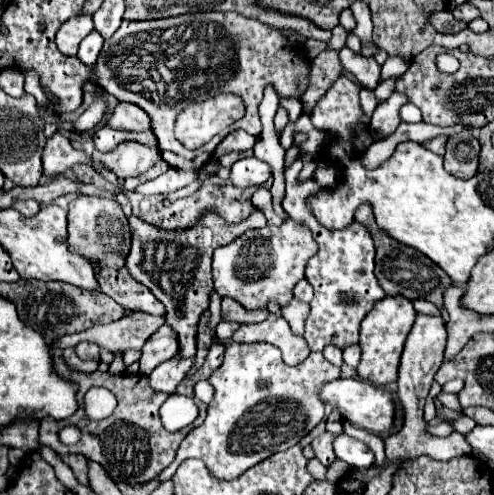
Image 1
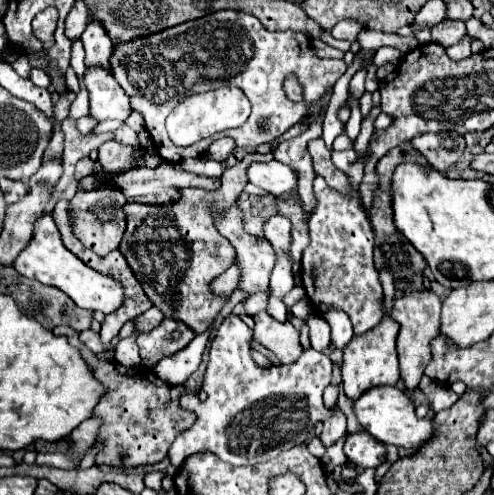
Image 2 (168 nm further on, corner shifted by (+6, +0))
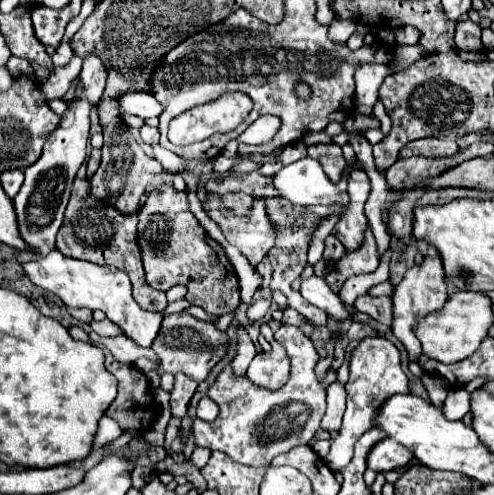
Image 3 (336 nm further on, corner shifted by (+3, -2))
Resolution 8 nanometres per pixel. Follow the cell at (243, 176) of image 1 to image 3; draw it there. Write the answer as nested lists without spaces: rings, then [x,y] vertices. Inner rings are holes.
[[[303,158],[273,176],[273,184],[279,194],[299,206],[331,206],[331,204],[349,204],[349,194],[341,192],[329,176],[323,172],[321,164],[315,158]]]

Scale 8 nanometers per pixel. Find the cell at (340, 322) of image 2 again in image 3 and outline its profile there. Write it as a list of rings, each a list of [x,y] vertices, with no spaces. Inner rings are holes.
[[[313,274],[311,278],[301,280],[301,296],[307,302],[311,302],[313,306],[317,306],[317,308],[325,310],[327,314],[331,314],[337,324],[345,324],[347,322],[349,314],[343,308],[339,296],[331,292],[331,288],[327,286],[325,278],[319,278],[319,276]]]

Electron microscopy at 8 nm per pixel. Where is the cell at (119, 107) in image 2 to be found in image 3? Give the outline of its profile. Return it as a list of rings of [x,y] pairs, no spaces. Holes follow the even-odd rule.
[[[127,92],[117,98],[123,114],[135,114],[141,118],[157,118],[163,112],[163,104],[155,96],[145,92]]]

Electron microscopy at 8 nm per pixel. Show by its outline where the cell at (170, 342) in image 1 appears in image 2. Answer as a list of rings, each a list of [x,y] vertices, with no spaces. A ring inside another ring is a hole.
[[[164,320],[150,334],[140,334],[136,338],[142,364],[152,368],[164,356],[176,354],[178,350],[188,346],[192,338],[194,338],[194,332],[186,324],[176,322],[176,320]]]

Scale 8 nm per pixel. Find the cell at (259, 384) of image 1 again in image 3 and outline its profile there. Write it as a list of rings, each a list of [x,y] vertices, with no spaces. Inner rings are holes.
[[[297,326],[287,330],[293,332],[293,342],[285,342],[291,356],[289,382],[281,390],[269,392],[265,388],[253,386],[247,376],[235,378],[231,374],[231,368],[225,368],[209,388],[209,398],[217,402],[221,410],[217,420],[193,422],[193,436],[197,446],[225,452],[239,464],[269,468],[275,456],[311,442],[325,414],[325,386],[333,380],[333,372],[329,372],[325,382],[319,382],[313,372],[319,358],[313,342]]]

